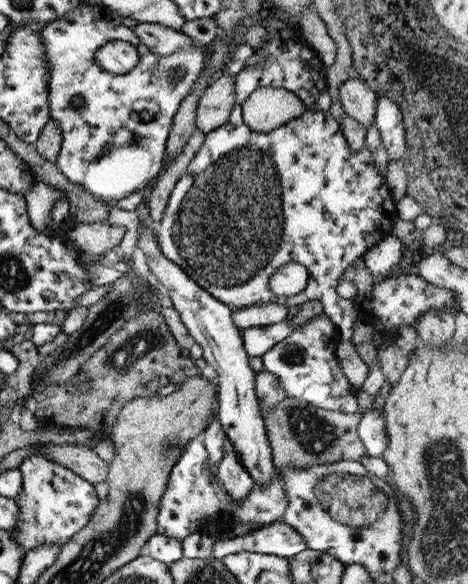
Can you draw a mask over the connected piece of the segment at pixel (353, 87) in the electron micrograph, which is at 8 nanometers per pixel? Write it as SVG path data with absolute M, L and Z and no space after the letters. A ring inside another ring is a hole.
M346 79L338 87L338 100L342 111L358 124L370 126L374 122L377 96L359 79Z

